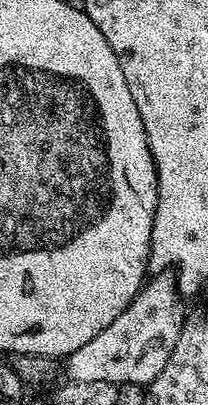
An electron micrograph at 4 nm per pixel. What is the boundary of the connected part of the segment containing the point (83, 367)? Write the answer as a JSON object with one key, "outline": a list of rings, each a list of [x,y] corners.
{"outline":[[[171,273],[152,274],[134,296],[126,312],[114,320],[114,324],[102,328],[102,332],[98,332],[90,344],[82,344],[78,352],[68,355],[67,381],[106,380],[117,387],[122,384],[138,384],[147,388],[158,376],[158,372],[166,368],[166,360],[170,360],[170,352],[174,352],[174,344],[178,344],[178,336],[186,321],[183,301],[185,299],[176,289],[176,279]]]}

